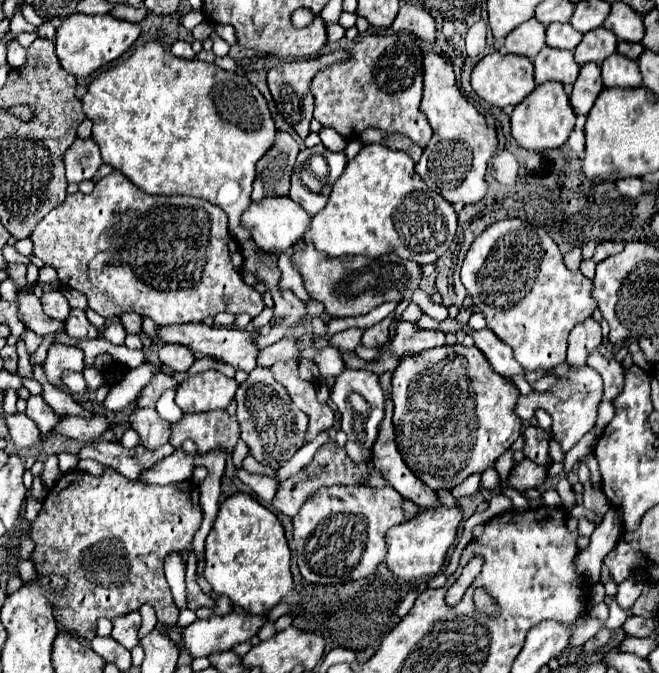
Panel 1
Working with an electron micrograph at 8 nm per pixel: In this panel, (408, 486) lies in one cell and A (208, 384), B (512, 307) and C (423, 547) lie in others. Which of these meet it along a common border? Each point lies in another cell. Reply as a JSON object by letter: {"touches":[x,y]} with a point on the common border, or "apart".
{"A":"apart","B":"apart","C":{"touches":[428,507]}}

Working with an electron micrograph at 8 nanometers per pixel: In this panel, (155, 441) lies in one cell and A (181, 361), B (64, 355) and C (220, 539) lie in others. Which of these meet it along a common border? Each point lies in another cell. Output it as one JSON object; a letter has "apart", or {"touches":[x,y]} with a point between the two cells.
{"A":"apart","B":"apart","C":"apart"}

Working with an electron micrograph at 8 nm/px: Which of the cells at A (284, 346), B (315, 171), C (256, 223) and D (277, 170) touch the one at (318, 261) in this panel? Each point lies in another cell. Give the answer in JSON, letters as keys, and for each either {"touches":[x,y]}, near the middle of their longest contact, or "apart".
{"A":"apart","B":"apart","C":{"touches":[294,244]},"D":"apart"}

